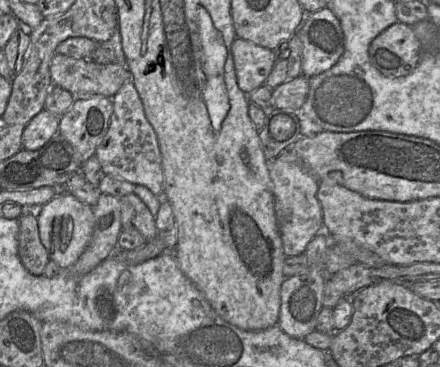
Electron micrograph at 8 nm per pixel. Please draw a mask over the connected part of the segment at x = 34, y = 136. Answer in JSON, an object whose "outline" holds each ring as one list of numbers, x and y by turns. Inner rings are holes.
{"outline":[[46,109,35,115,22,133,22,148,38,150,42,148,59,131,60,117]]}

